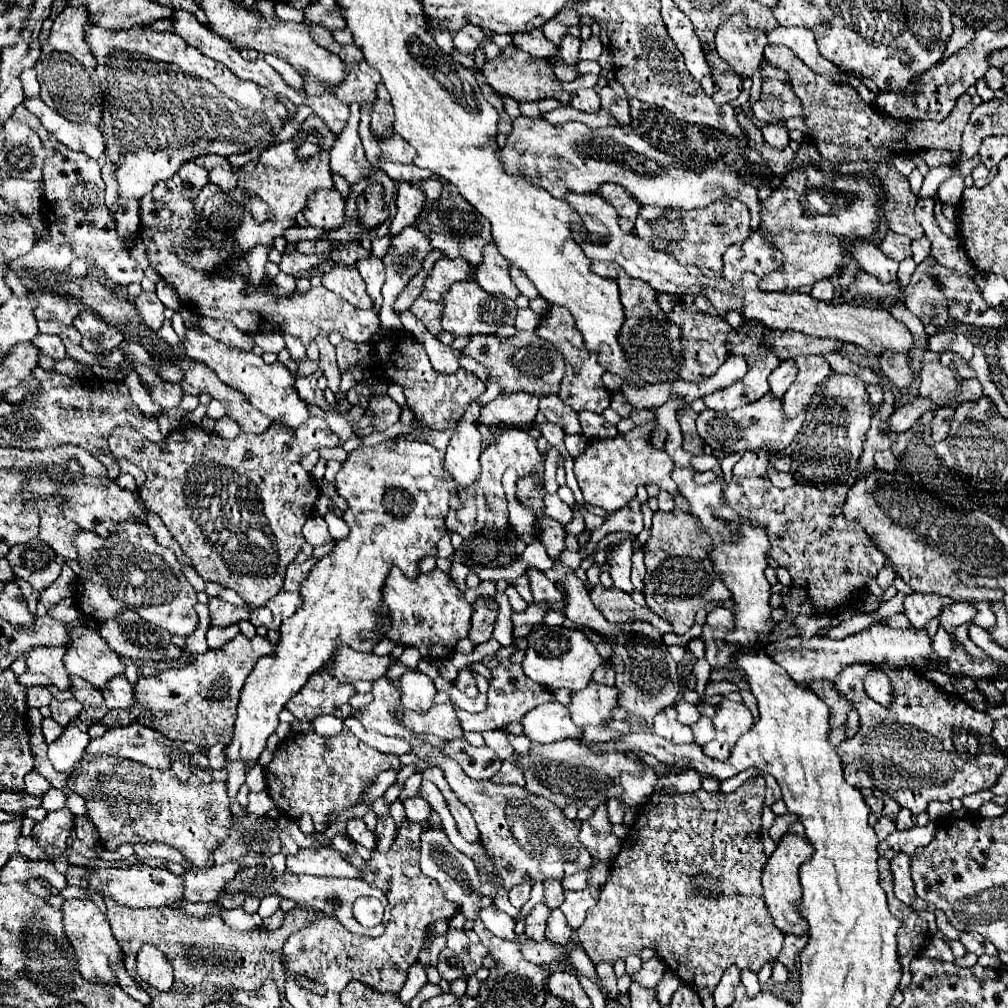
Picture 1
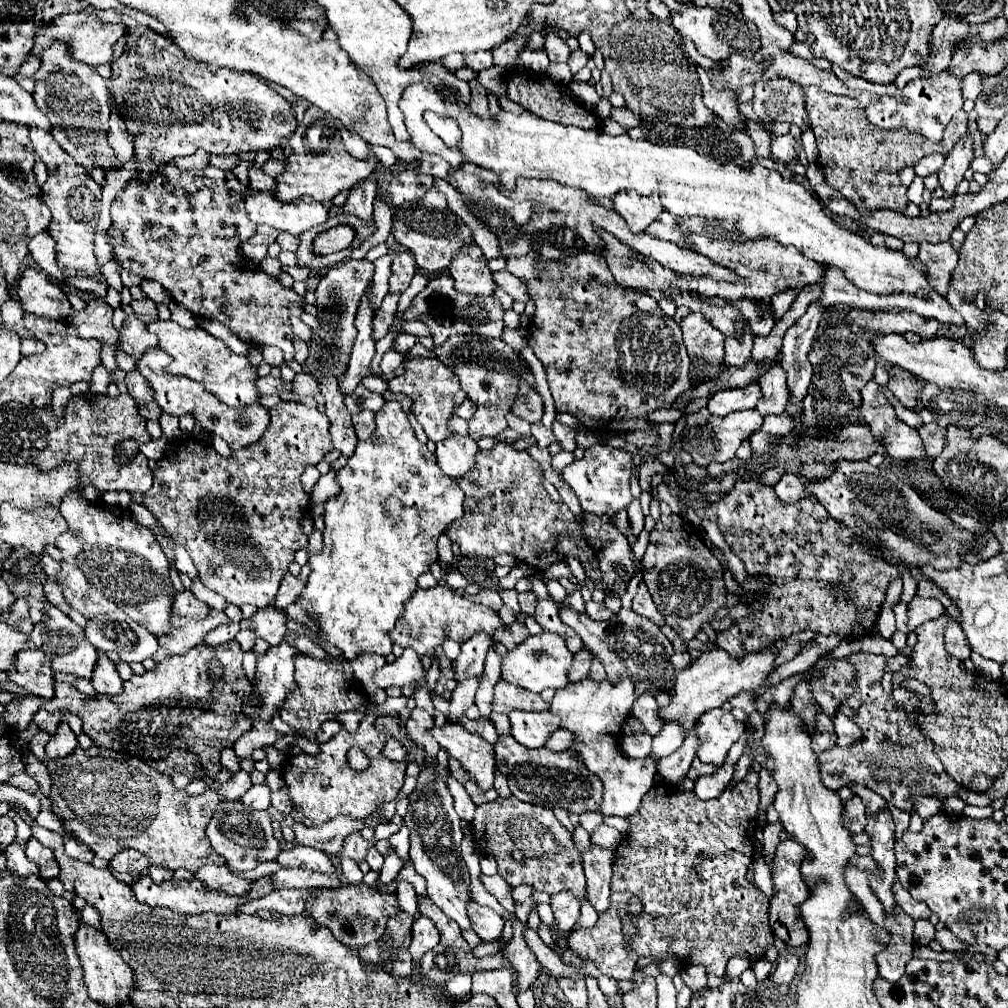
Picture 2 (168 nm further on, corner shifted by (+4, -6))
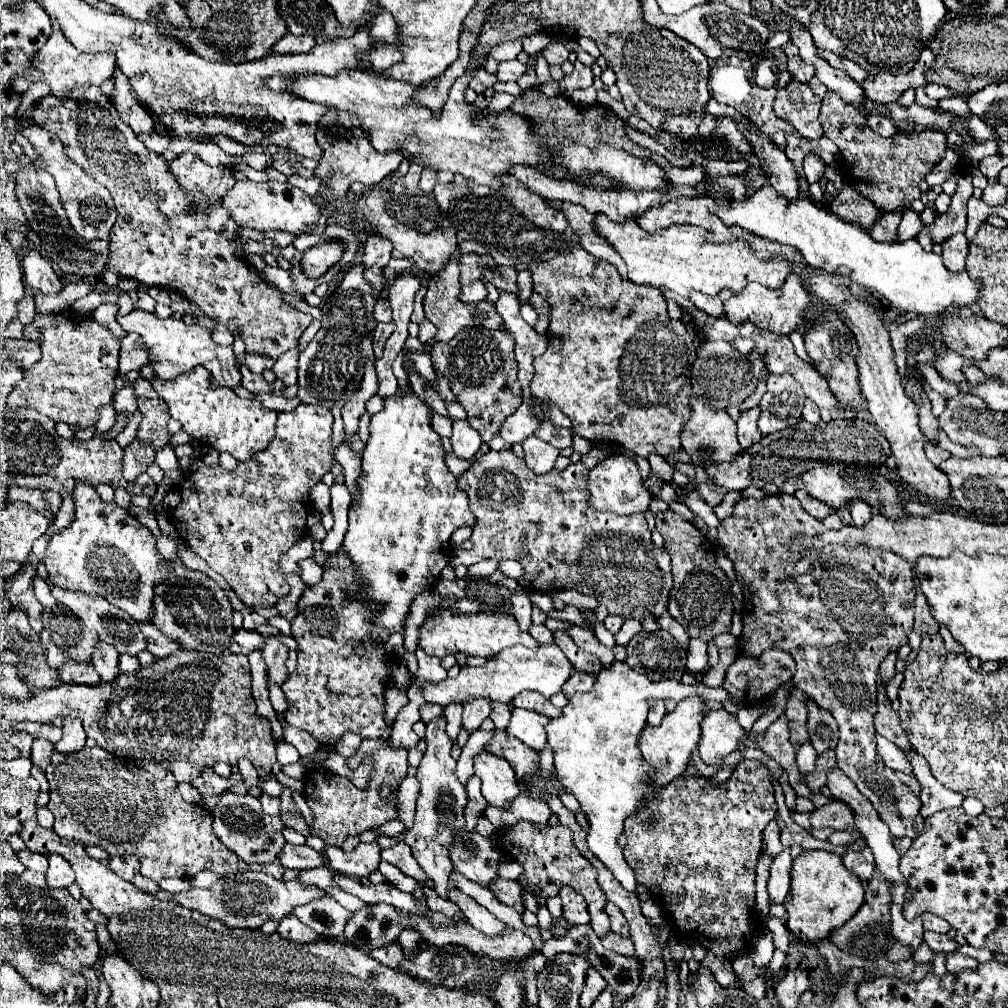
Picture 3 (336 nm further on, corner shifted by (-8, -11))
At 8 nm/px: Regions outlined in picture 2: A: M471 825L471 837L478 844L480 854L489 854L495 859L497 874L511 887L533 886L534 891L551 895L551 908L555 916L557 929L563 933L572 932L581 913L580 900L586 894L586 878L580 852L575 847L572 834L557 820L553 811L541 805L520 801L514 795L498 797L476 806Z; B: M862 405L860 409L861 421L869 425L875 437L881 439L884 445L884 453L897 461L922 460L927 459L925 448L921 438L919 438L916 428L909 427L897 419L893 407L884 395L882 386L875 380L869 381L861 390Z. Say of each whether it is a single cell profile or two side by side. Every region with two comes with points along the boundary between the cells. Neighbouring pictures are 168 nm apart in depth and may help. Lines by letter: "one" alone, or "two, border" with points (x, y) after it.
A: two, border (551, 896), (560, 890), (566, 889), (570, 890), (579, 900)
B: one

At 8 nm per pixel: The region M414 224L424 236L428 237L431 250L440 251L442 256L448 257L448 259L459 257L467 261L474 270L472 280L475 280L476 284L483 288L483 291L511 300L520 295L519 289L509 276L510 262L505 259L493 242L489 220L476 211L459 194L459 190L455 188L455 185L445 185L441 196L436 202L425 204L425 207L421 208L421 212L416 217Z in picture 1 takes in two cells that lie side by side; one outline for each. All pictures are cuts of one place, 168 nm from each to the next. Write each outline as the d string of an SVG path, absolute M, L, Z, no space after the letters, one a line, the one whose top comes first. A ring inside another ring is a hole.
M453 184L443 187L441 196L436 202L425 204L425 207L421 208L421 212L416 217L414 224L424 236L428 237L431 250L440 251L442 256L448 257L448 259L462 258L473 269L483 261L483 248L488 243L493 242L489 220L476 211L459 194L459 190Z
M494 242L488 243L482 254L483 261L473 269L472 280L486 293L516 299L520 292L509 276L510 262L500 253Z

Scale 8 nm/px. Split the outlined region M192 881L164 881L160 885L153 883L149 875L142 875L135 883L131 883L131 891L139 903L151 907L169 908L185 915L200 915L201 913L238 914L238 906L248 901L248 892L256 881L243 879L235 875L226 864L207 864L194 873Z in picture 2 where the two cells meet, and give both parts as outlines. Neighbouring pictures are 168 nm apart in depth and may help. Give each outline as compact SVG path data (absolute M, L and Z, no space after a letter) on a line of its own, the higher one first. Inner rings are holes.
M224 863L203 865L194 873L194 877L207 890L221 891L231 896L244 895L251 891L251 888L257 883L235 875Z
M142 875L135 883L131 883L131 891L134 893L139 903L151 907L169 908L170 911L176 911L185 915L200 915L201 913L220 913L220 914L238 914L238 906L248 901L248 893L239 896L231 896L221 891L207 890L200 881L164 881L160 885L153 883L149 875Z

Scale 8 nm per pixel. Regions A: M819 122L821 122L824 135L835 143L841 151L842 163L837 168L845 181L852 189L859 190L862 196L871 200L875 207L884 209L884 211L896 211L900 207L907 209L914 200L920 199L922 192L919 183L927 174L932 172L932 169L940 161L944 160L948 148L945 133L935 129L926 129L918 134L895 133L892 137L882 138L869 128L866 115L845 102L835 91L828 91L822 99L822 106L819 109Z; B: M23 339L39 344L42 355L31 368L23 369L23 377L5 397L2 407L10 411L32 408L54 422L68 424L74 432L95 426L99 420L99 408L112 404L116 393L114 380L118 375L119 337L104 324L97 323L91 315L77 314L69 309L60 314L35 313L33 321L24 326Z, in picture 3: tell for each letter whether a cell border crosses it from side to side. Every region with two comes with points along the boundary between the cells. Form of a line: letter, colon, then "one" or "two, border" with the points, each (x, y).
A: one
B: one

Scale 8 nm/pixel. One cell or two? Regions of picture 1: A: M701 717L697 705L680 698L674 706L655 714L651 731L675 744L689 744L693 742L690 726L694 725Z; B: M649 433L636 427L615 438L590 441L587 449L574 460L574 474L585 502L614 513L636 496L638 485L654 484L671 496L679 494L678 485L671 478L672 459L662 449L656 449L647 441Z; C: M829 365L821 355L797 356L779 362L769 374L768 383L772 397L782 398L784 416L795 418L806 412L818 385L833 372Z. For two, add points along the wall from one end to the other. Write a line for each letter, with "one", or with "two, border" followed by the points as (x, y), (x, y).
A: two, border (674, 706), (676, 719), (680, 723), (689, 726)
B: one
C: two, border (794, 359), (797, 371), (782, 397)

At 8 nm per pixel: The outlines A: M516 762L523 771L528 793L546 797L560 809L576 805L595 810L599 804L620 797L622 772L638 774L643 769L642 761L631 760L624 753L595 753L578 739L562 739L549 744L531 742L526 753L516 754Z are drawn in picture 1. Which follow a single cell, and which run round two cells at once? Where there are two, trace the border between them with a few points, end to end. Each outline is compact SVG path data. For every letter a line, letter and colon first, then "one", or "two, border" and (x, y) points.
A: one

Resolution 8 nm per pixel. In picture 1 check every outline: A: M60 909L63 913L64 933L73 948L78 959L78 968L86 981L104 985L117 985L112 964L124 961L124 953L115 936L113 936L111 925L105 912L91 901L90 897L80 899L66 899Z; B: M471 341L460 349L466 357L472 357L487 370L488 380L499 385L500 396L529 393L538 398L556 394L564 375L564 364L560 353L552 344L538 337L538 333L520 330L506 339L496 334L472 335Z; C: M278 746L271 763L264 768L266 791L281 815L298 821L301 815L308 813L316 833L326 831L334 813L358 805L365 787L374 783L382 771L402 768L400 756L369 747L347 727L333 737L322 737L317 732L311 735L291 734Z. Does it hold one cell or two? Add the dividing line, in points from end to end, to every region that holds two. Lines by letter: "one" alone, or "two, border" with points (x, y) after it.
A: one
B: one
C: one

